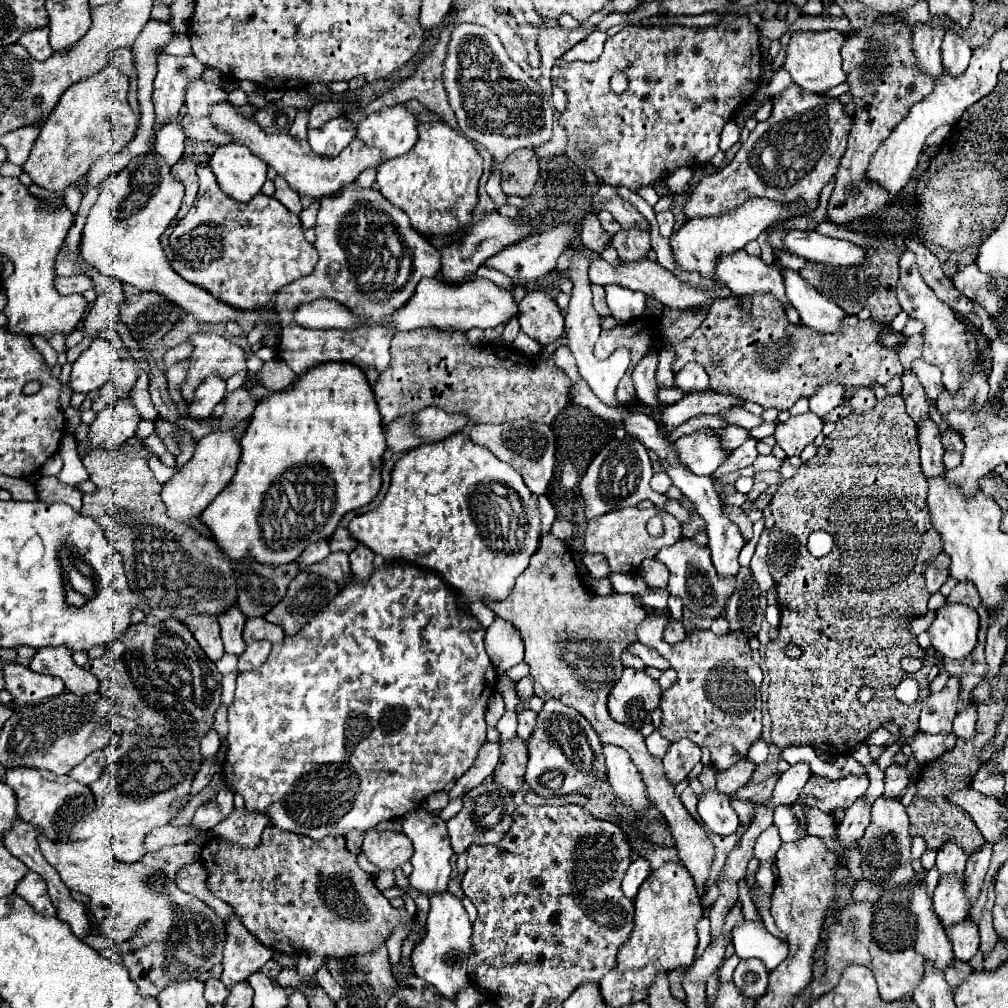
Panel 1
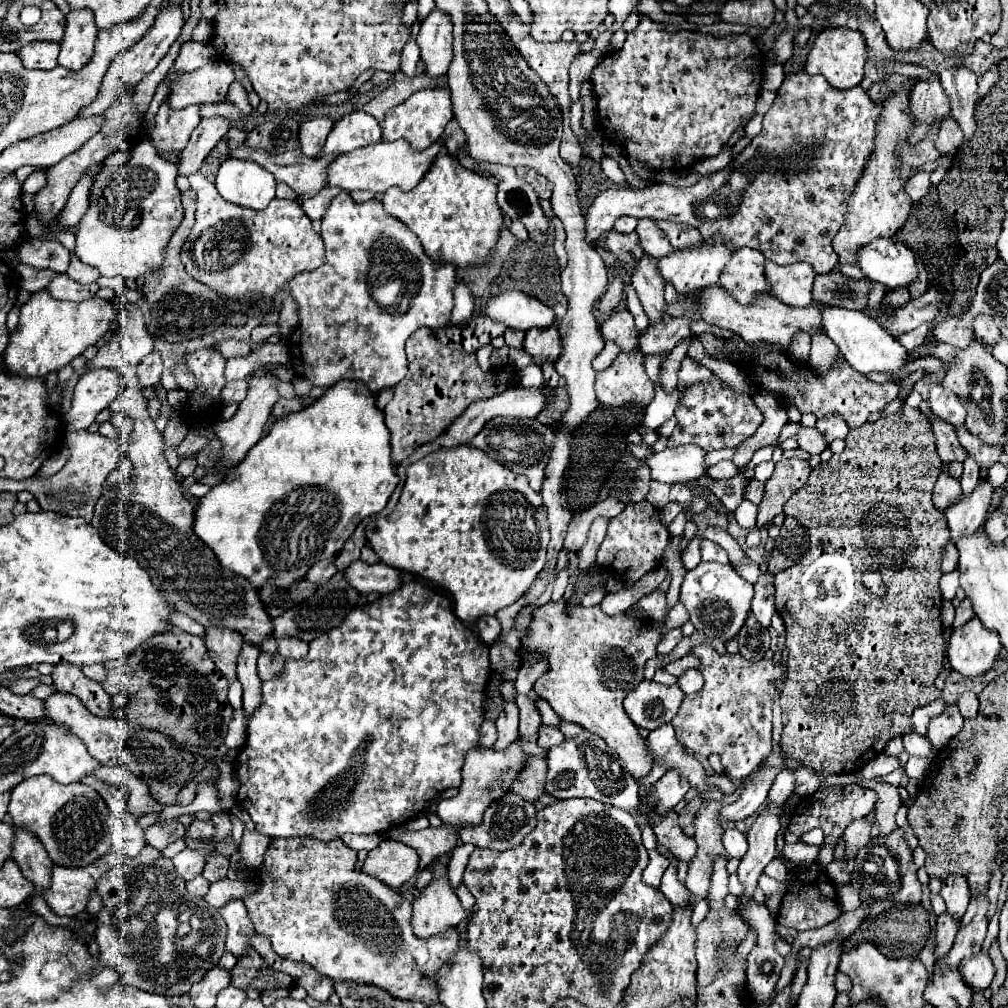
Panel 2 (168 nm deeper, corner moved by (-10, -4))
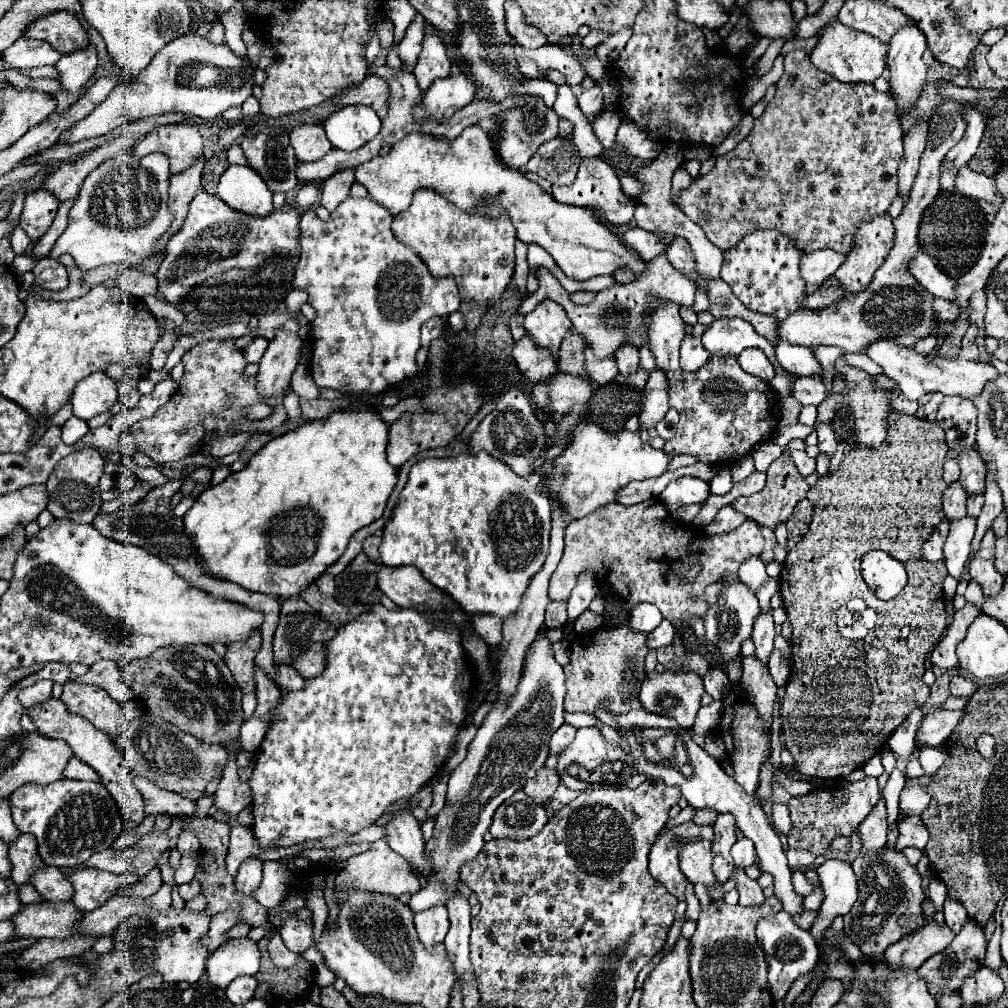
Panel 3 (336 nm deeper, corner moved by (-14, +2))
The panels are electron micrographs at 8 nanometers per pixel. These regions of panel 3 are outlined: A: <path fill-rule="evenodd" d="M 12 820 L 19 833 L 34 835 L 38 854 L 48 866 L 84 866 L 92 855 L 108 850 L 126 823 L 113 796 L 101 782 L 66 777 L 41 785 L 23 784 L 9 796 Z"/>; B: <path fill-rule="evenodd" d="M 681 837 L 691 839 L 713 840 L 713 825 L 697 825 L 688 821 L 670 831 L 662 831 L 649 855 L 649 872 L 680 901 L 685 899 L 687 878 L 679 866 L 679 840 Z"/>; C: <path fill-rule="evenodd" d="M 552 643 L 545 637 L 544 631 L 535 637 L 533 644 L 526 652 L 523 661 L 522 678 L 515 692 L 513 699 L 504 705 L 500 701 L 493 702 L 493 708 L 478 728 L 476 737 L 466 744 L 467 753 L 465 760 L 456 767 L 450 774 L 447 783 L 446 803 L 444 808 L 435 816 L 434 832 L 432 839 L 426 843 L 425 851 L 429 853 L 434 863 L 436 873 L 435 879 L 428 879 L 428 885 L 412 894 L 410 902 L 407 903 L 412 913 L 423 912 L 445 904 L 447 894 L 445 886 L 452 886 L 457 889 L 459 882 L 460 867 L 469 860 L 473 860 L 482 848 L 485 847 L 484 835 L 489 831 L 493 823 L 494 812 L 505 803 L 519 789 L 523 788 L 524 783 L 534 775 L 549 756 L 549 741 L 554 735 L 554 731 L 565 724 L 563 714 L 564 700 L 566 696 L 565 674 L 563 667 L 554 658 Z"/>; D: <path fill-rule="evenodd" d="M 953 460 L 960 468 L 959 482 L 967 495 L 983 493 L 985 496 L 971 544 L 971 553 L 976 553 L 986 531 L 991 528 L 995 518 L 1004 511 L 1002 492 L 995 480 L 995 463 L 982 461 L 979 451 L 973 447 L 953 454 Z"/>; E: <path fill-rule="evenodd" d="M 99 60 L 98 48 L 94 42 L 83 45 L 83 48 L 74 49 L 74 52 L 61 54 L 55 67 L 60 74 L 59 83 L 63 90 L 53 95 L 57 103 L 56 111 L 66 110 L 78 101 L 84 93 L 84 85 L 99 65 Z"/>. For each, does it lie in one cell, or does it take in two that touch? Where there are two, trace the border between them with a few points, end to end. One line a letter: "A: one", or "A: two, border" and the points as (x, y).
A: one
B: one
C: one
D: two, border (983, 461), (984, 477), (983, 492)
E: one

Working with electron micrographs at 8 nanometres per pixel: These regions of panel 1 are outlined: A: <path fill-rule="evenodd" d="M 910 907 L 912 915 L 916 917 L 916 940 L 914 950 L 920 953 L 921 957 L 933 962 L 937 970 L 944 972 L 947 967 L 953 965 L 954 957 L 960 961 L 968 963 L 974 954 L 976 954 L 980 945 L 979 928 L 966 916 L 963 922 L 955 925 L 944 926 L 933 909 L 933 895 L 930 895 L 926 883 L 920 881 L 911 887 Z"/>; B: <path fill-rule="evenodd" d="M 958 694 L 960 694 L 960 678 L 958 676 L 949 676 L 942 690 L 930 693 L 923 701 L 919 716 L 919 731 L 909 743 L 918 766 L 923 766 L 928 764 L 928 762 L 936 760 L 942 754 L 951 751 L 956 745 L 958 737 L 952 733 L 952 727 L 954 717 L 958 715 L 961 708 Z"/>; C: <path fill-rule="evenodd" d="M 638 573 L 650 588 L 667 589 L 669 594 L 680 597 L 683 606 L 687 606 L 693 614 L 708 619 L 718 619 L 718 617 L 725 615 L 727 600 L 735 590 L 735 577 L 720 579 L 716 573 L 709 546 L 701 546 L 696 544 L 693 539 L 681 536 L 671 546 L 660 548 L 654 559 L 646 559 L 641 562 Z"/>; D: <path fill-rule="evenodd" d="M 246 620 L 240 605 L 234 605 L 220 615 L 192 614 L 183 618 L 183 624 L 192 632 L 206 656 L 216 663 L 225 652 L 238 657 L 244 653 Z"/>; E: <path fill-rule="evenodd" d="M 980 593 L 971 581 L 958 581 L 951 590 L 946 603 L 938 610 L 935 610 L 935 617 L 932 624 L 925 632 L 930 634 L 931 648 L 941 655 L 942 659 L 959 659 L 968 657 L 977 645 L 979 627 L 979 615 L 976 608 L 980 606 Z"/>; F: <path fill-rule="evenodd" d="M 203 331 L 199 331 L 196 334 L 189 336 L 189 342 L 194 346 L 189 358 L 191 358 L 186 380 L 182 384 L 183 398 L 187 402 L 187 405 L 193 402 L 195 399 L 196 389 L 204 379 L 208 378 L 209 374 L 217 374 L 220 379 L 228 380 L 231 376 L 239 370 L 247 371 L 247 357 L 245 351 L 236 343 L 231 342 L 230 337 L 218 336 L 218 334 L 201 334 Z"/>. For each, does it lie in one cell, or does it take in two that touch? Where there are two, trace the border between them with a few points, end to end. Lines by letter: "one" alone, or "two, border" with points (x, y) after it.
A: two, border (945, 927), (944, 931), (954, 956)
B: two, border (919, 731), (921, 730), (929, 734), (951, 731)
C: two, border (652, 560), (660, 562), (667, 569), (667, 588)
D: two, border (217, 615), (216, 619), (220, 627), (224, 652)
E: two, border (946, 603), (962, 602), (975, 609)
F: one

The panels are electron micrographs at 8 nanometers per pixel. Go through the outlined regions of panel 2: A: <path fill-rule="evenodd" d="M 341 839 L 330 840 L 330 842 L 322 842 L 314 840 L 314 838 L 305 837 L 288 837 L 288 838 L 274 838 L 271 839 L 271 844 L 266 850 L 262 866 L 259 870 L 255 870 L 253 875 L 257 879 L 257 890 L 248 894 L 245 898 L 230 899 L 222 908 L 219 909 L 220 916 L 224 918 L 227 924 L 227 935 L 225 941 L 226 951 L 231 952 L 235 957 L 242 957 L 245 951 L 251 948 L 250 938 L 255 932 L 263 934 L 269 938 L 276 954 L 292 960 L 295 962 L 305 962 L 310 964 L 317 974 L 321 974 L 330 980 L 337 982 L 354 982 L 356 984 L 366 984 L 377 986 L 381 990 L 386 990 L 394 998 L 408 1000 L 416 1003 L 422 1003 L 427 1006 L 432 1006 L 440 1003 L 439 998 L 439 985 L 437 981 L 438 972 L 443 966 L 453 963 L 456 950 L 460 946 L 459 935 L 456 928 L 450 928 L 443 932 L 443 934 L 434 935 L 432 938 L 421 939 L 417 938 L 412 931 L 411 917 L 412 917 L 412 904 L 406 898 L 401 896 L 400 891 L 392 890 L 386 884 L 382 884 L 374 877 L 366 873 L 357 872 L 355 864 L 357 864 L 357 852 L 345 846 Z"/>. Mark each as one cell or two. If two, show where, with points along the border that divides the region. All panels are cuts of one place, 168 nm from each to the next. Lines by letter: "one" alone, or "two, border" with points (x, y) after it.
A: two, border (243, 899), (247, 916), (253, 924), (255, 931)

